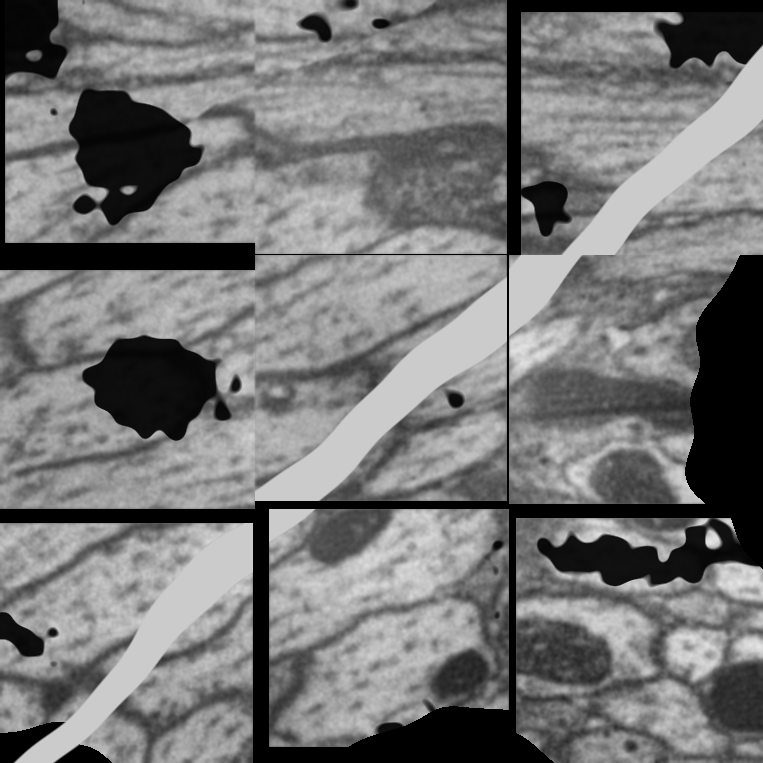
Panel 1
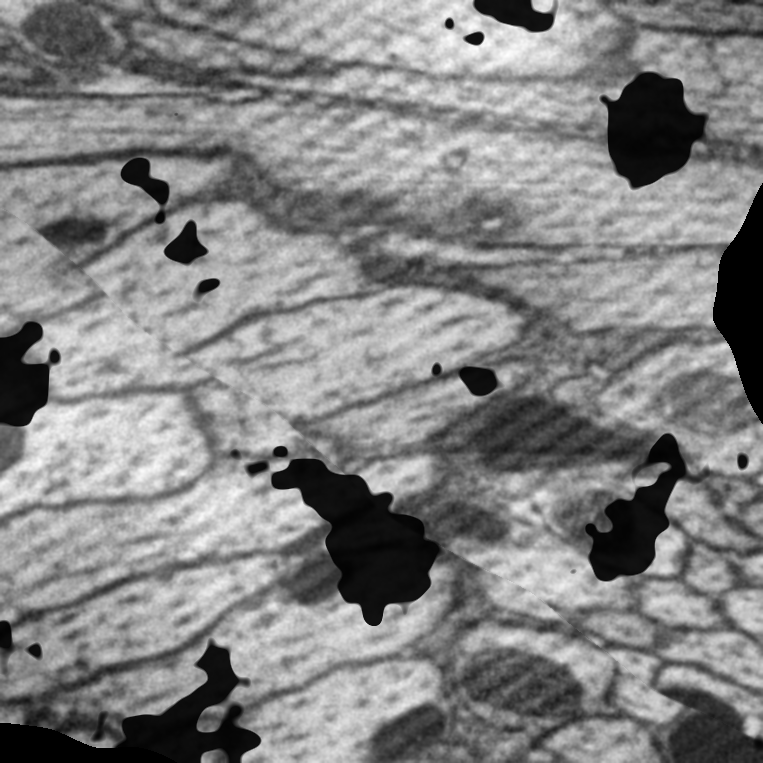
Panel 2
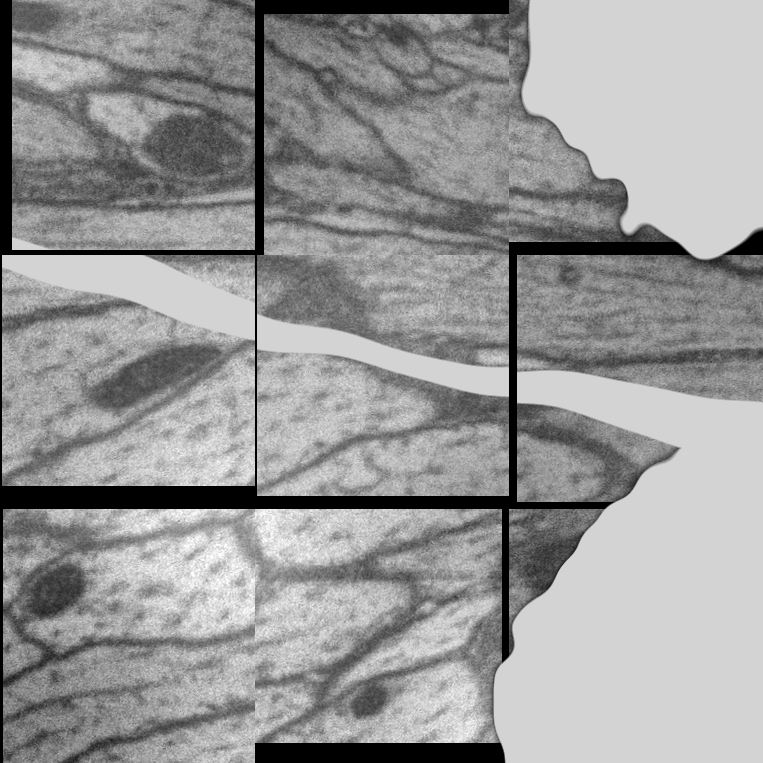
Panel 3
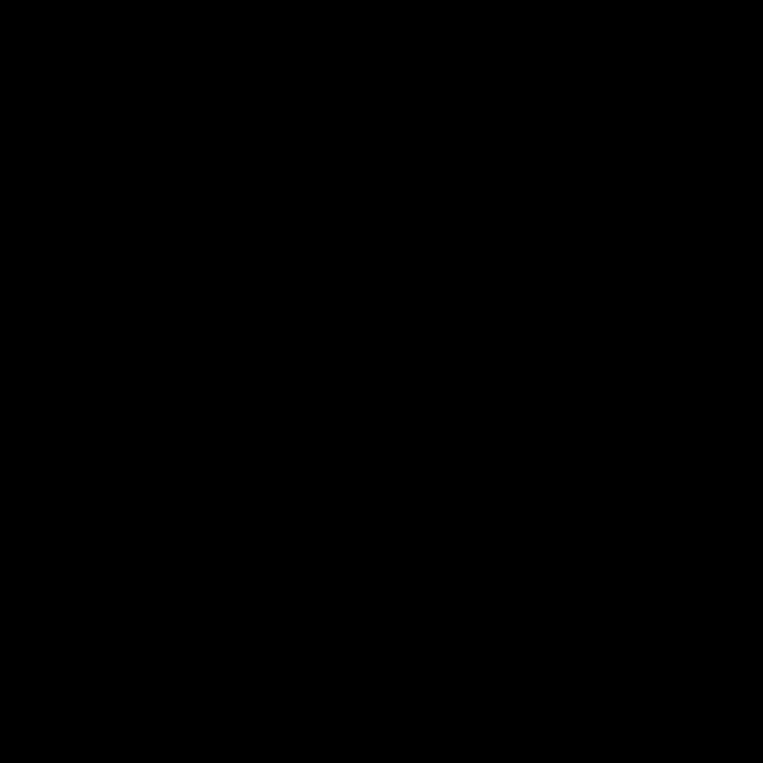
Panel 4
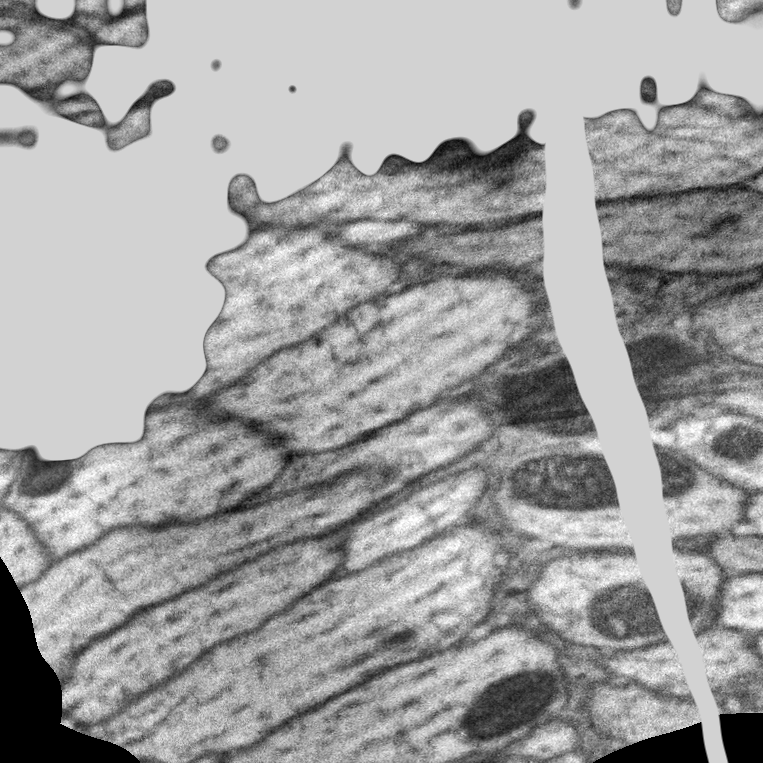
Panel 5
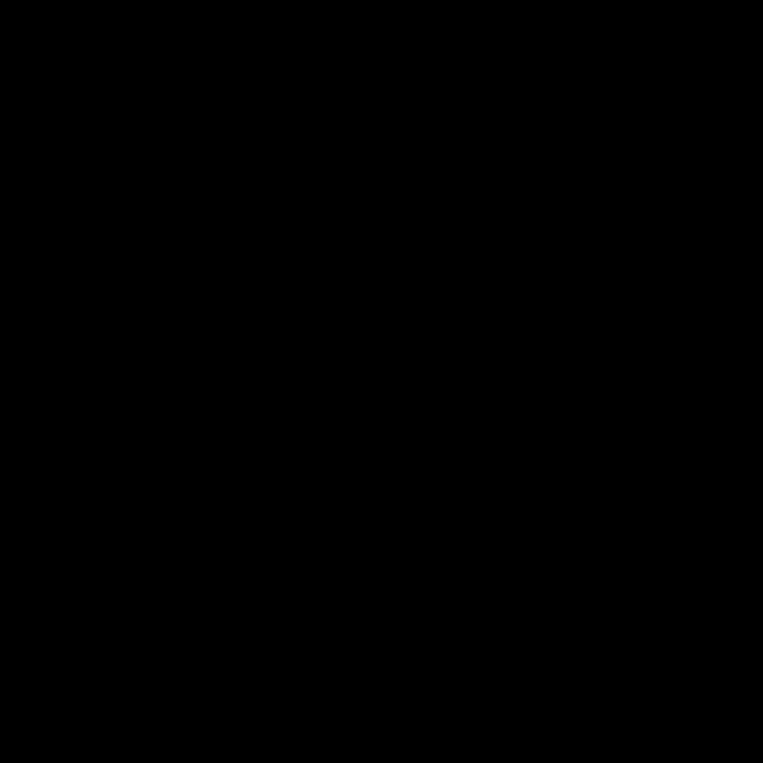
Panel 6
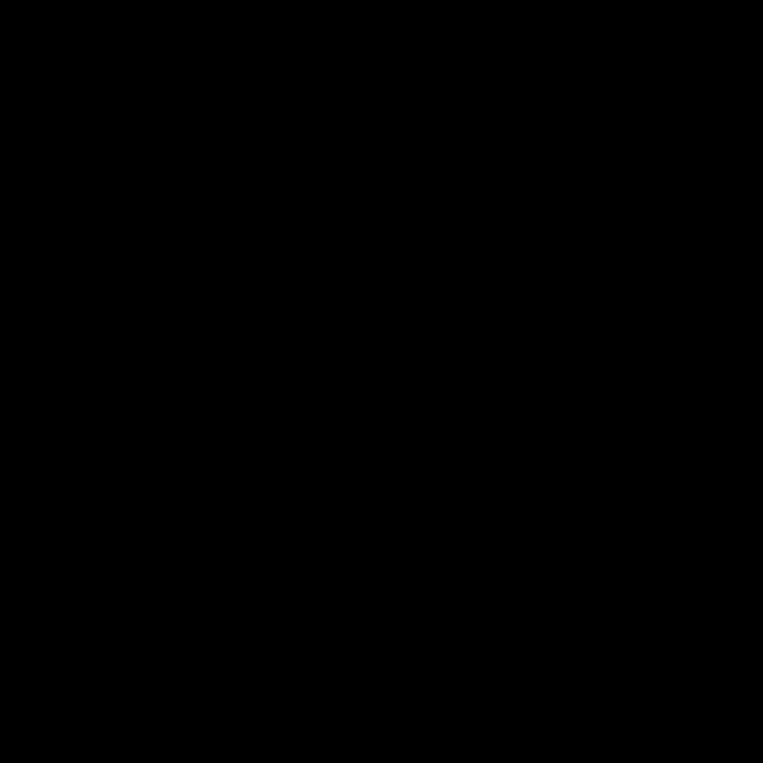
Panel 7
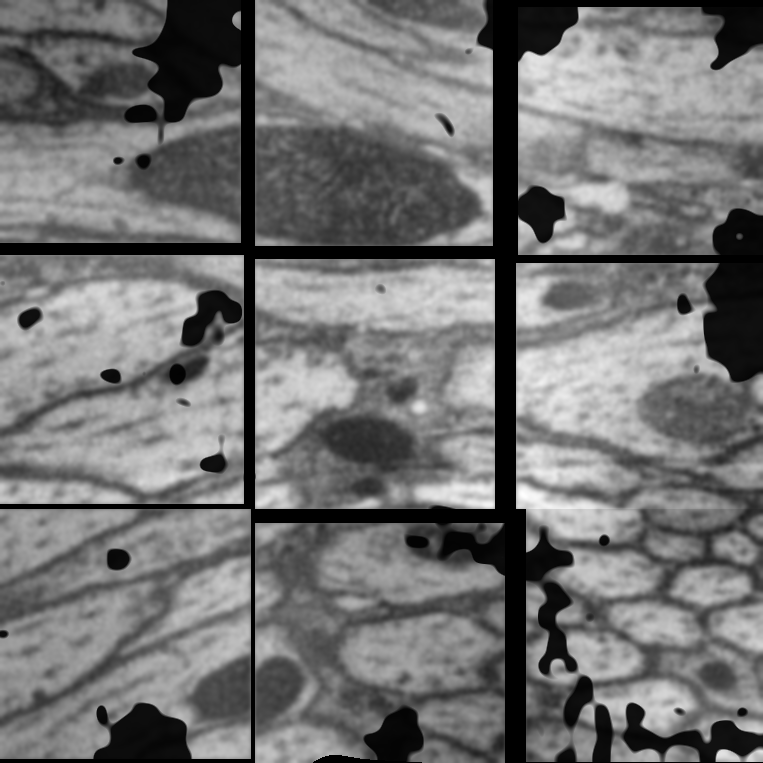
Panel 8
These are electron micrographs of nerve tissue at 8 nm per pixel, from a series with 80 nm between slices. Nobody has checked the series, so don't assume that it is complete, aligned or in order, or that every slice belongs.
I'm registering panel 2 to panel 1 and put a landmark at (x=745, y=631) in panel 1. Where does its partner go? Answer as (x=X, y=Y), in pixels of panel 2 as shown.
(x=686, y=659)

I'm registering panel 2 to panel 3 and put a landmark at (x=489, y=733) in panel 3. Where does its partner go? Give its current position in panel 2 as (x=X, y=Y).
(x=428, y=628)

